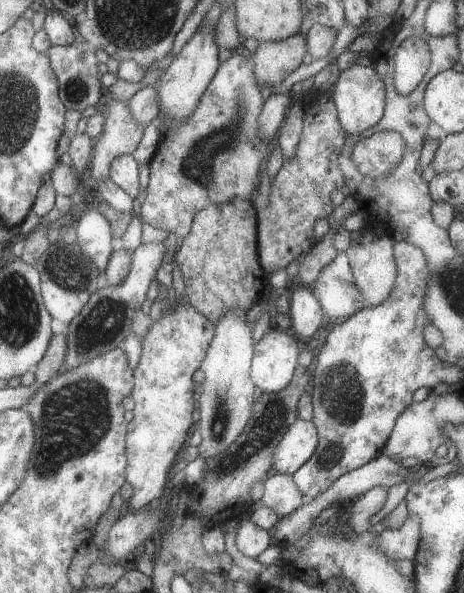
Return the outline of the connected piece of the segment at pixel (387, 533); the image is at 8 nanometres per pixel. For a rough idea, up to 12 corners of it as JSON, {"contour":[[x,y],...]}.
{"contour":[[410,514],[396,530],[379,533],[389,559],[412,560],[420,538]]}

